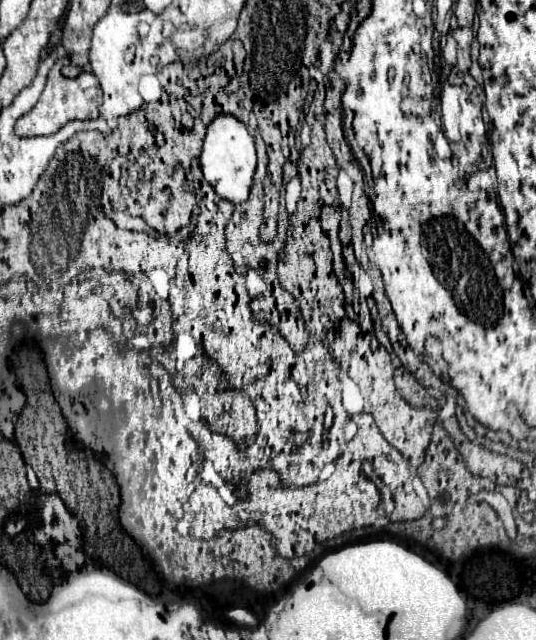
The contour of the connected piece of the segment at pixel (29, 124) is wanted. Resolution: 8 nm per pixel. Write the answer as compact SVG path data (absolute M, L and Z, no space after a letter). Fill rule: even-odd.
M60 59L48 73L48 83L44 87L44 93L40 95L38 103L30 113L18 119L16 123L16 135L18 137L34 137L34 135L52 135L62 125L74 119L96 119L98 107L102 103L102 89L94 73L82 71L76 79L68 79L60 73L62 65L66 65L66 59Z

